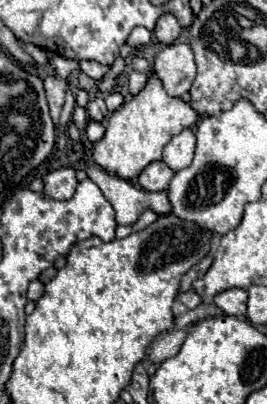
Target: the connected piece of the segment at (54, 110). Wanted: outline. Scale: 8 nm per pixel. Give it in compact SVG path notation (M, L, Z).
M48 75L44 81L44 89L46 89L46 99L50 105L50 117L54 121L54 125L58 125L60 121L60 111L64 105L64 91L66 91L66 81L58 79L56 75Z

